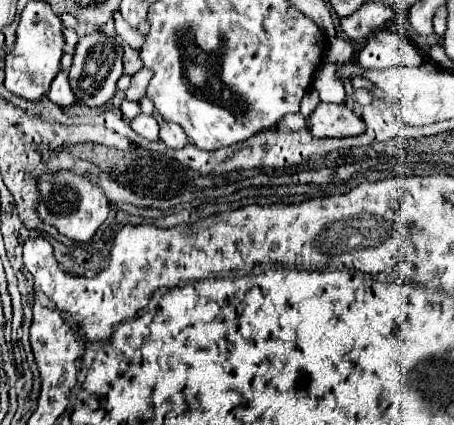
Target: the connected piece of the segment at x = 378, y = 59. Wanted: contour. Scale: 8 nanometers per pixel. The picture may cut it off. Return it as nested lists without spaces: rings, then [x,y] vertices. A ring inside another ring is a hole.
[[[378,31],[378,35],[372,35],[370,41],[366,41],[364,49],[358,53],[360,67],[364,69],[376,69],[386,71],[394,67],[420,67],[422,55],[418,49],[408,41],[403,33],[394,31]]]

